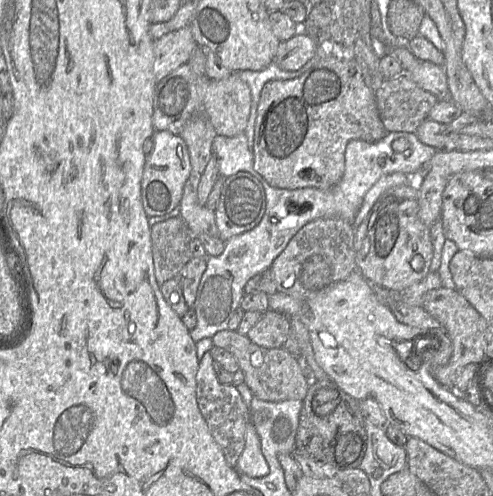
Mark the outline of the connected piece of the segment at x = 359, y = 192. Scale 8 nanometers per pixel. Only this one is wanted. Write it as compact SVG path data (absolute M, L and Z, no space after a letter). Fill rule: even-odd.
M388 132L384 138L376 143L368 143L363 140L351 140L345 150L345 171L342 180L334 187L326 198L326 211L334 217L342 219L353 225L355 216L359 211L366 193L384 175L400 172L408 176L414 176L433 157L437 149L426 145L419 140L415 133ZM405 139L408 149L404 153L393 150L395 140Z

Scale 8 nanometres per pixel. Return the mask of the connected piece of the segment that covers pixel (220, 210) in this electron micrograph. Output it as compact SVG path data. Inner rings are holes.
M247 172L224 178L215 220L223 241L250 231L262 220L266 197L262 183Z

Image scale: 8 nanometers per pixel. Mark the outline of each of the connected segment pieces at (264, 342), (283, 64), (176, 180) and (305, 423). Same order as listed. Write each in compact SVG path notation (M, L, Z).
M268 309L246 336L256 345L272 349L282 347L289 333L290 318Z
M300 30L289 40L281 41L274 62L286 71L297 71L315 58L319 46Z
M155 131L153 137L146 140L144 153L146 161L141 181L143 208L150 217L168 214L180 205L185 183L191 173L187 144L180 135L168 131Z
M332 379L311 380L299 416L295 438L295 451L316 461L328 463L338 469L358 468L367 448L367 434L359 401L345 393Z

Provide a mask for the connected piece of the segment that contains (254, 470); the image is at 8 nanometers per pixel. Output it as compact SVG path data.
M252 422L247 424L245 447L234 469L253 478L264 477L269 472L267 461L261 451L259 436Z

